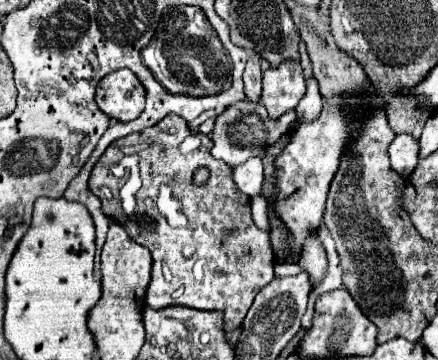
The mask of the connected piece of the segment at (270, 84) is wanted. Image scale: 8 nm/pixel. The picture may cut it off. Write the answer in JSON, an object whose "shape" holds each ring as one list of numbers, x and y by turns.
{"shape":[[286,60,278,68,268,68,262,84,260,102,266,106,270,118,280,118,284,112,294,110,306,92,300,60]]}

